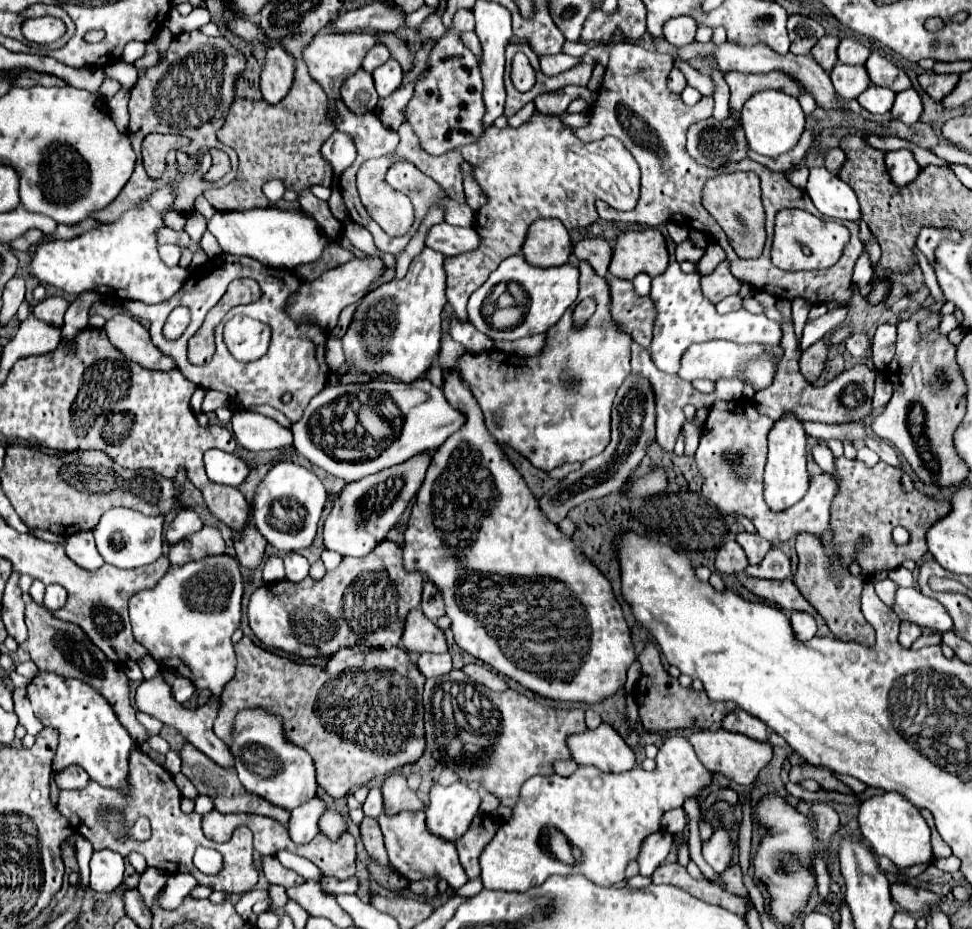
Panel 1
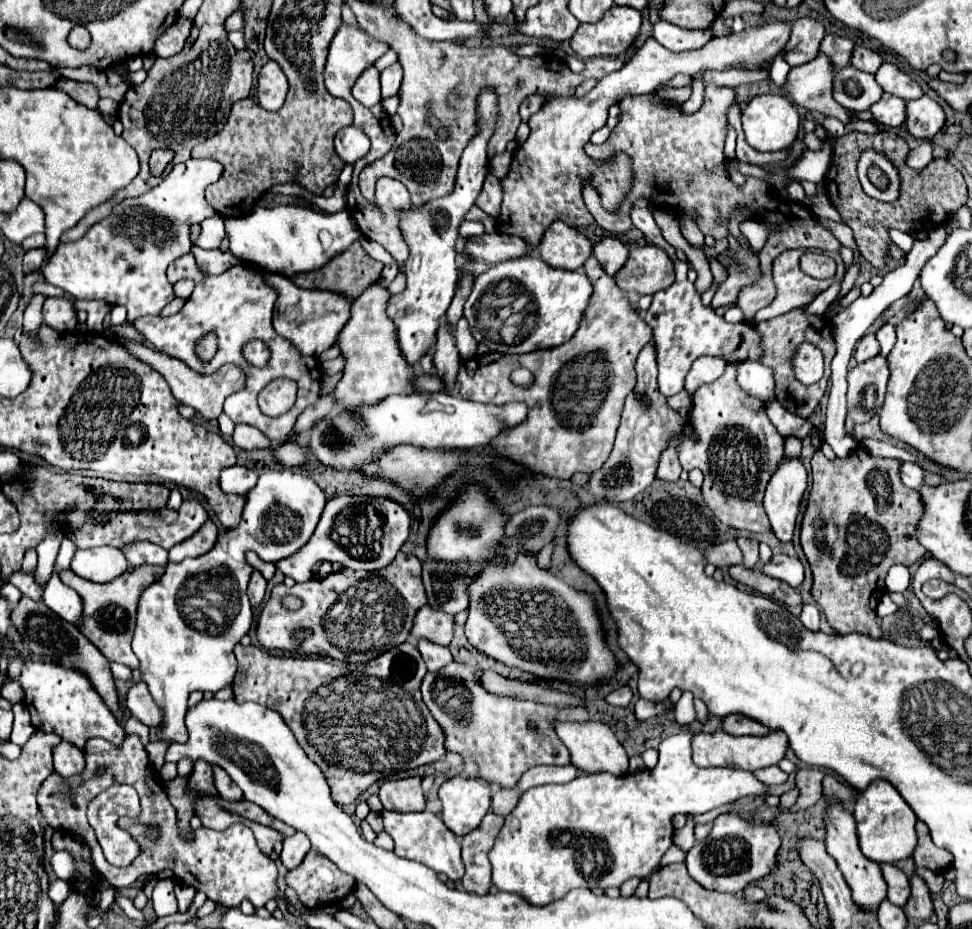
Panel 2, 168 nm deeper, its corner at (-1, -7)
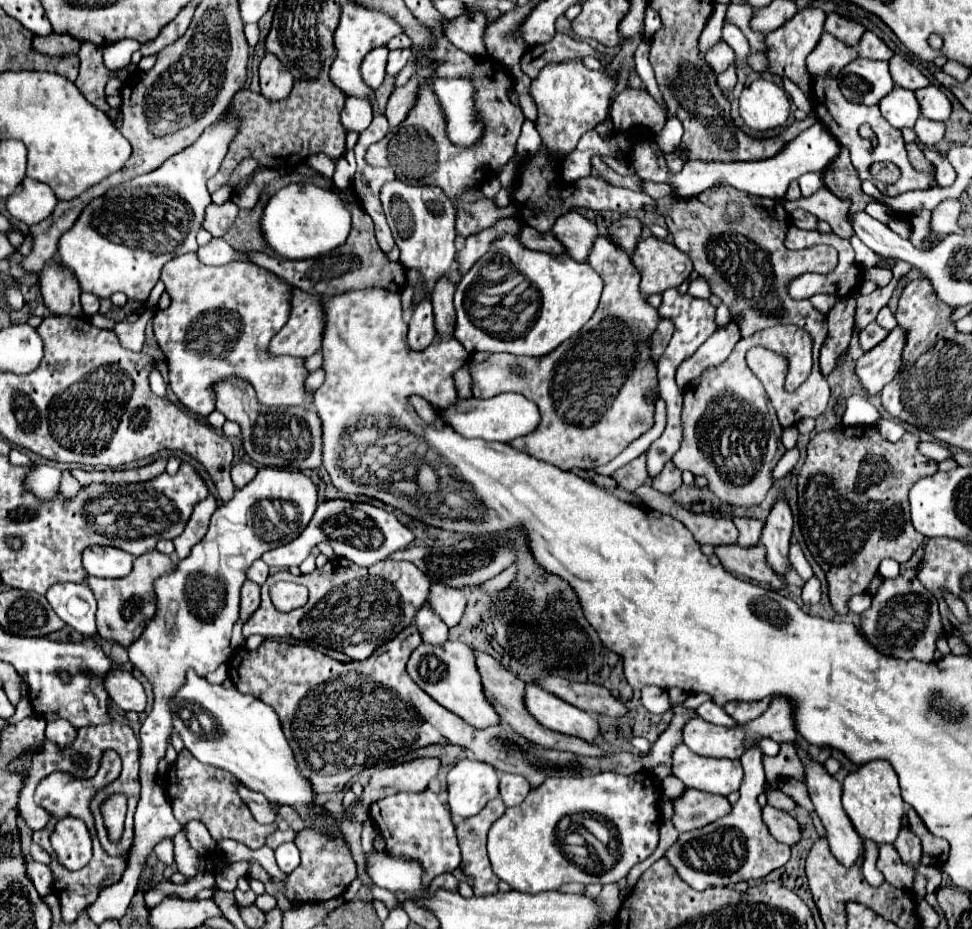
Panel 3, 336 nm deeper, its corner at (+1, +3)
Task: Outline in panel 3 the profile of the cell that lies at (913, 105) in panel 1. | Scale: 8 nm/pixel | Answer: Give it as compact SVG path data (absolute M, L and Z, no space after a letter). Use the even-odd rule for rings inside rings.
M930 84L924 90L916 90L916 98L920 102L922 116L926 116L930 120L940 120L940 122L948 120L948 116L952 112L952 104L938 86Z

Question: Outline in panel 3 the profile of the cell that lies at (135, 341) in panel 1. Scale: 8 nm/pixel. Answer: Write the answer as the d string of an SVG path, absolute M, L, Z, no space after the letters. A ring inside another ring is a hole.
M228 378L228 382L218 382L216 390L216 410L220 410L228 420L240 424L242 446L246 454L256 462L256 466L272 466L282 470L318 470L322 466L320 458L320 418L300 406L276 406L268 408L256 400L252 386L240 378Z

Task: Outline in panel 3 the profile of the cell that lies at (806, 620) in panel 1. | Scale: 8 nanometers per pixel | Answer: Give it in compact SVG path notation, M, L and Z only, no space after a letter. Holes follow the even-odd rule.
M814 576L814 578L810 578L810 580L806 582L806 586L802 588L802 600L804 600L806 606L810 606L810 604L816 604L816 602L820 600L820 596L822 596L822 592L820 592L820 582L818 582L818 578Z

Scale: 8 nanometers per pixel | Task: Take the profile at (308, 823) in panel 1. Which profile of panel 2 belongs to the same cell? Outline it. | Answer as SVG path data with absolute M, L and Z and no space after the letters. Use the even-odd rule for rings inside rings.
M298 830L294 836L284 838L280 860L282 860L282 864L284 864L288 870L292 870L292 868L296 868L296 866L304 860L304 856L310 852L310 848L312 848L312 846L310 846L308 836Z

